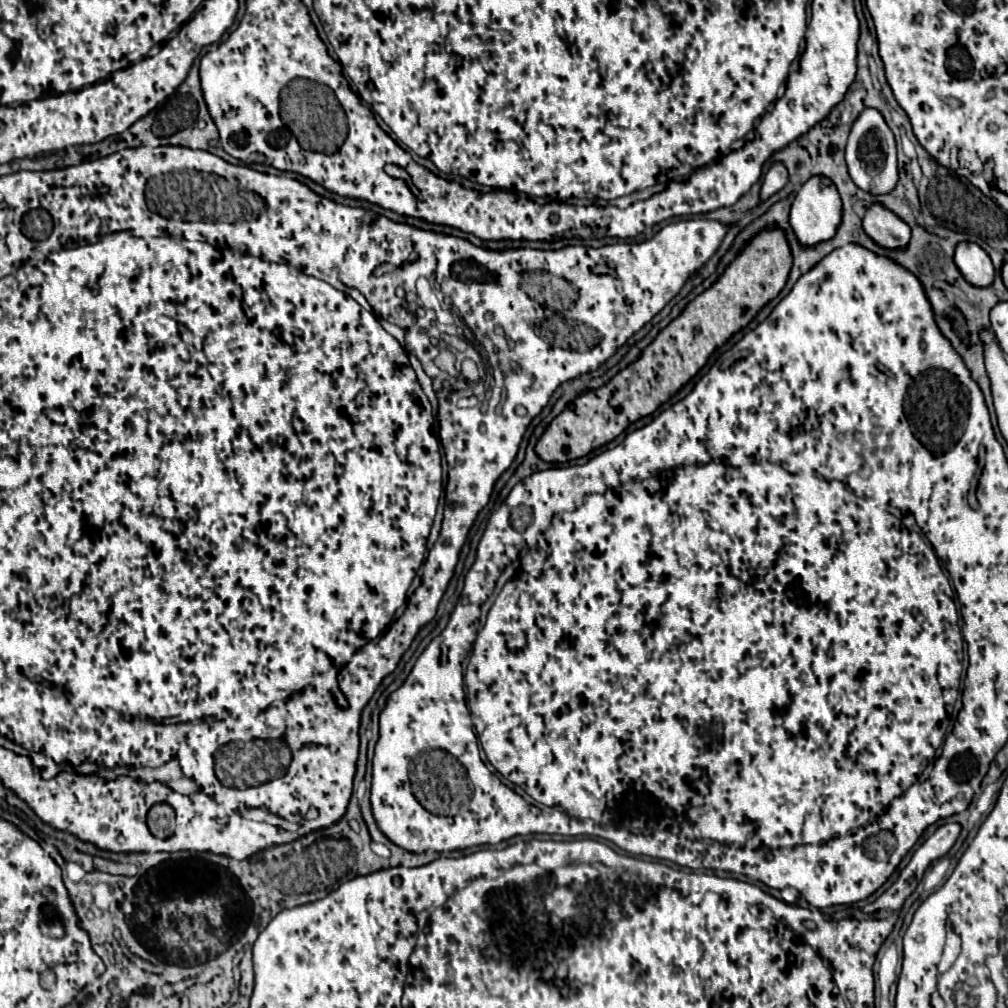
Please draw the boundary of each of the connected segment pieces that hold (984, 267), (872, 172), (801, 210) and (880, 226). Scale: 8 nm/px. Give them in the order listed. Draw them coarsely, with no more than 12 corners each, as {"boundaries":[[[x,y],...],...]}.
{"boundaries":[[[960,242],[956,266],[970,284],[992,284],[994,266],[986,250]],[[876,108],[852,124],[846,164],[868,192],[896,186],[894,134]],[[812,176],[792,202],[800,244],[830,240],[842,202],[834,182]],[[882,204],[866,208],[864,230],[884,248],[904,248],[910,226]]]}

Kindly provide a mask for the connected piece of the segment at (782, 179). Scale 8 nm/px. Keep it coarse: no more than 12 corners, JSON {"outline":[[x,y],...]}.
{"outline":[[774,162],[762,182],[762,198],[778,192],[788,180],[782,162]]}

